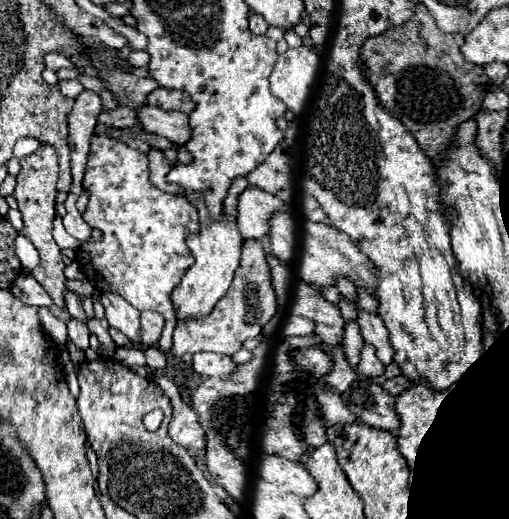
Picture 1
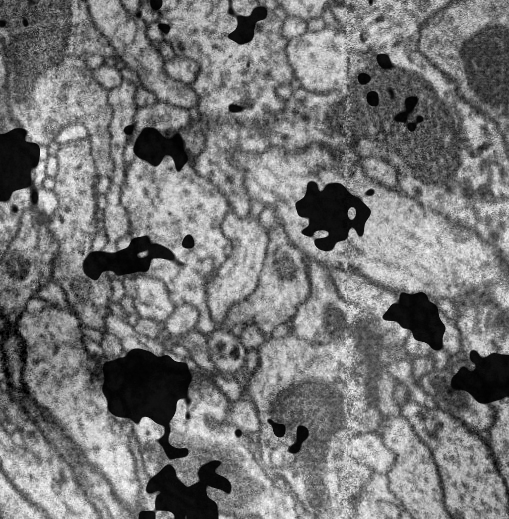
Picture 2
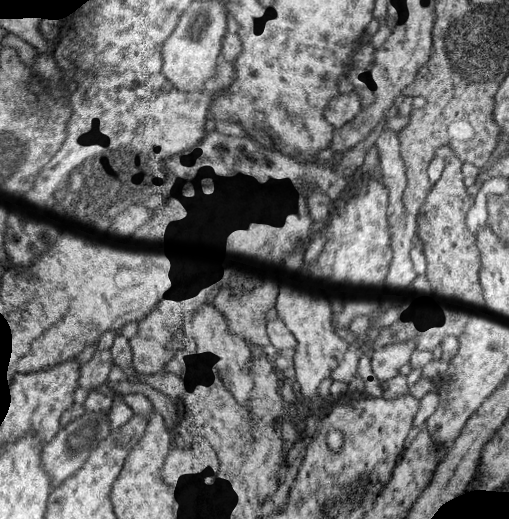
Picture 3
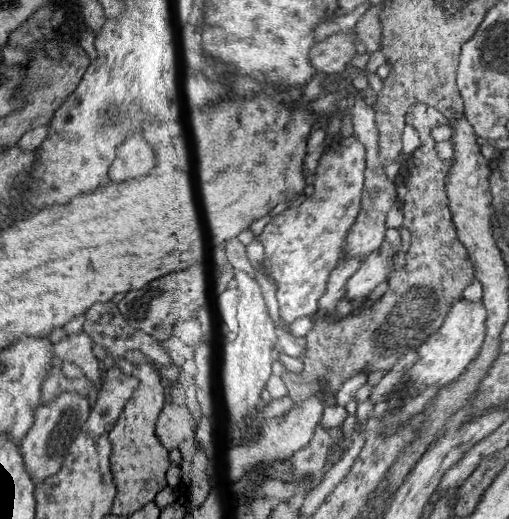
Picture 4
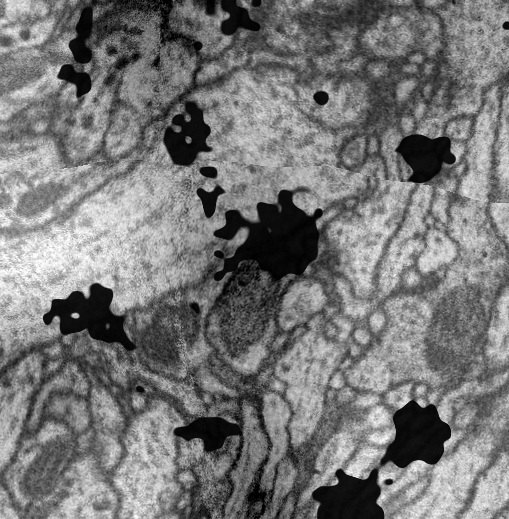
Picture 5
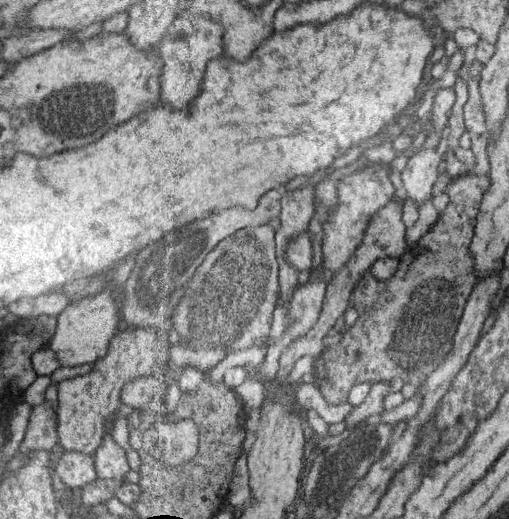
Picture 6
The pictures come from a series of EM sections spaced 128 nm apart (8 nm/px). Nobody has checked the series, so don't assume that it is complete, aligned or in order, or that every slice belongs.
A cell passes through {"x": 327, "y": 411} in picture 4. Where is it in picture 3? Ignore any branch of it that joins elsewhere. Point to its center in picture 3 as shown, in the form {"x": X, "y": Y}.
{"x": 398, "y": 387}

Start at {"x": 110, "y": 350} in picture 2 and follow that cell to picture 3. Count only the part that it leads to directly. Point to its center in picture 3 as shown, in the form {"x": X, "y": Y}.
{"x": 419, "y": 358}

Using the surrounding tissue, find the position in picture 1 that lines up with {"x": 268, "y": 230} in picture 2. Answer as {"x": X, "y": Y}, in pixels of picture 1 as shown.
{"x": 235, "y": 253}

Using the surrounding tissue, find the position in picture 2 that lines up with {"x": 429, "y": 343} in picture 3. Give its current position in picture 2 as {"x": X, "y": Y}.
{"x": 111, "y": 342}

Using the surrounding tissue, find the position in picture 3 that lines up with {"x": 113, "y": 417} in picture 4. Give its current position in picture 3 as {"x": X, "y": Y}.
{"x": 119, "y": 451}

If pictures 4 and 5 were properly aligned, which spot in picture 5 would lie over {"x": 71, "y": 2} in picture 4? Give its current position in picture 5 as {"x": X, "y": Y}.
{"x": 60, "y": 13}

